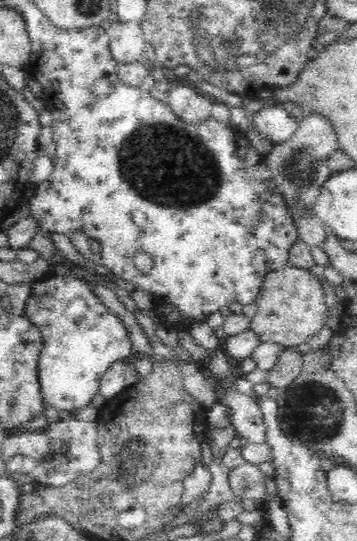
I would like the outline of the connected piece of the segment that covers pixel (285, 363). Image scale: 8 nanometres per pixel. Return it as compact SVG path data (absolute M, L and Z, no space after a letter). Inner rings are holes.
M282 348L275 360L275 366L268 370L269 383L280 390L289 386L300 374L306 348Z

